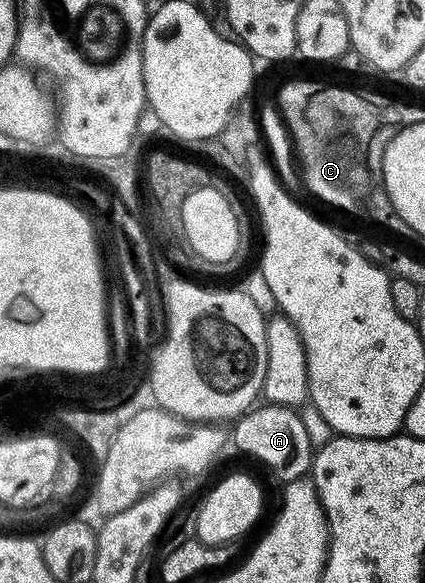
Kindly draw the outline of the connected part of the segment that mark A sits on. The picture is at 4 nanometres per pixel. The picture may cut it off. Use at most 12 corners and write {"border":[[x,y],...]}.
{"border":[[265,403],[235,421],[232,444],[283,483],[305,477],[314,445],[301,415]]}

